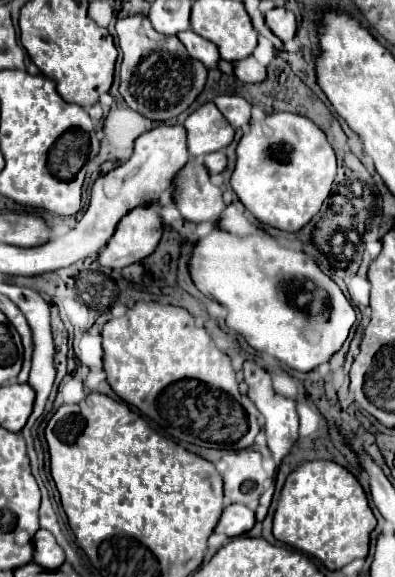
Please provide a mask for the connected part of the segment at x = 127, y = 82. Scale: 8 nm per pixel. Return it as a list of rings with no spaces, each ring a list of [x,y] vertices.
[[[125,17],[117,21],[115,29],[119,47],[123,51],[119,91],[125,103],[133,111],[153,121],[167,121],[181,115],[203,91],[207,79],[205,65],[201,65],[197,59],[191,59],[177,37],[161,37],[157,31],[153,31],[147,17]]]

